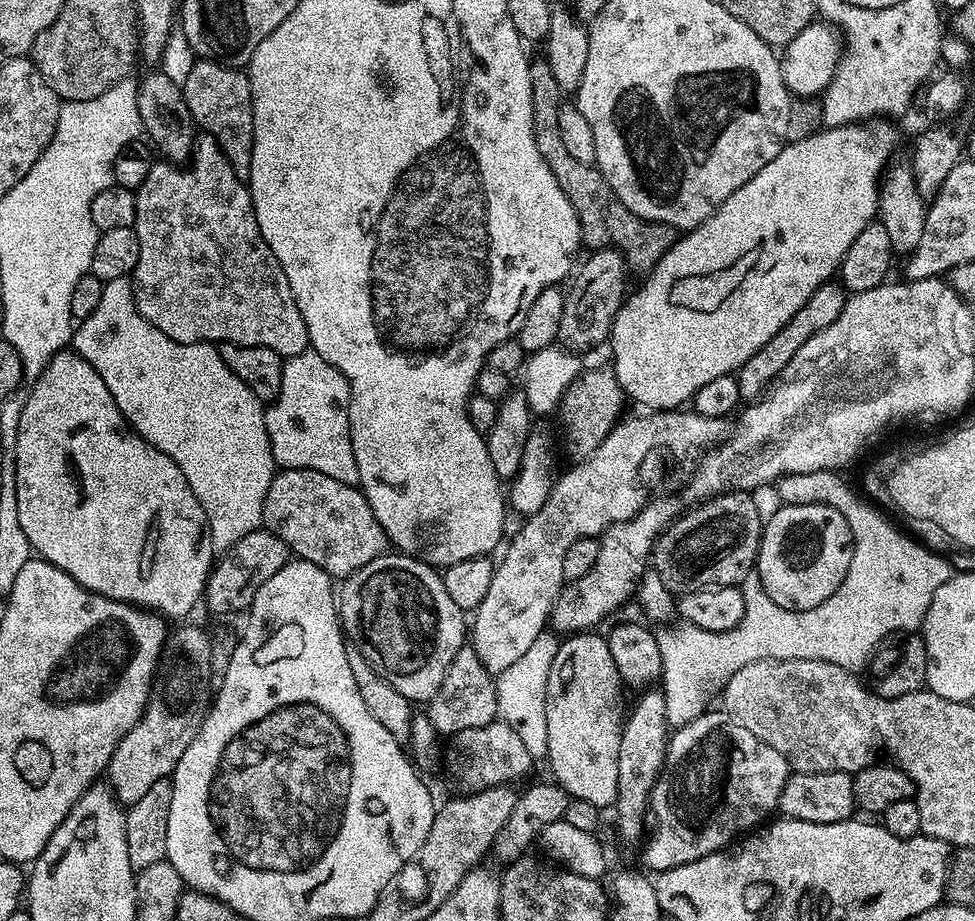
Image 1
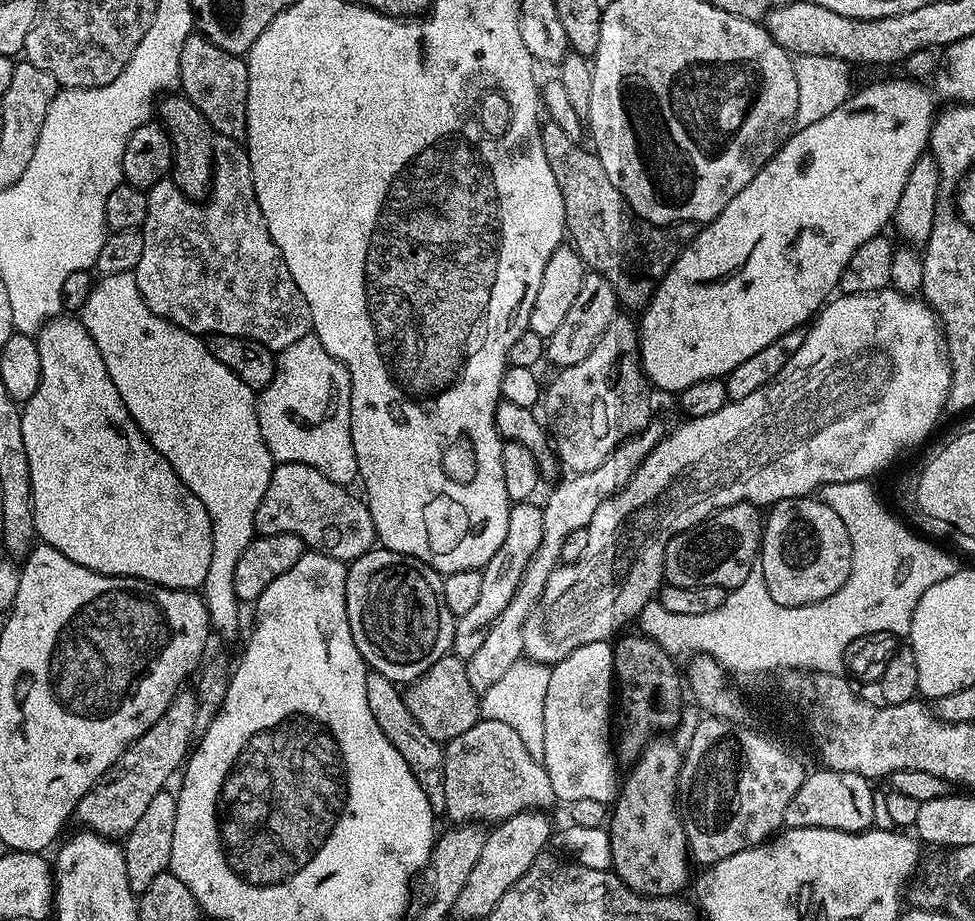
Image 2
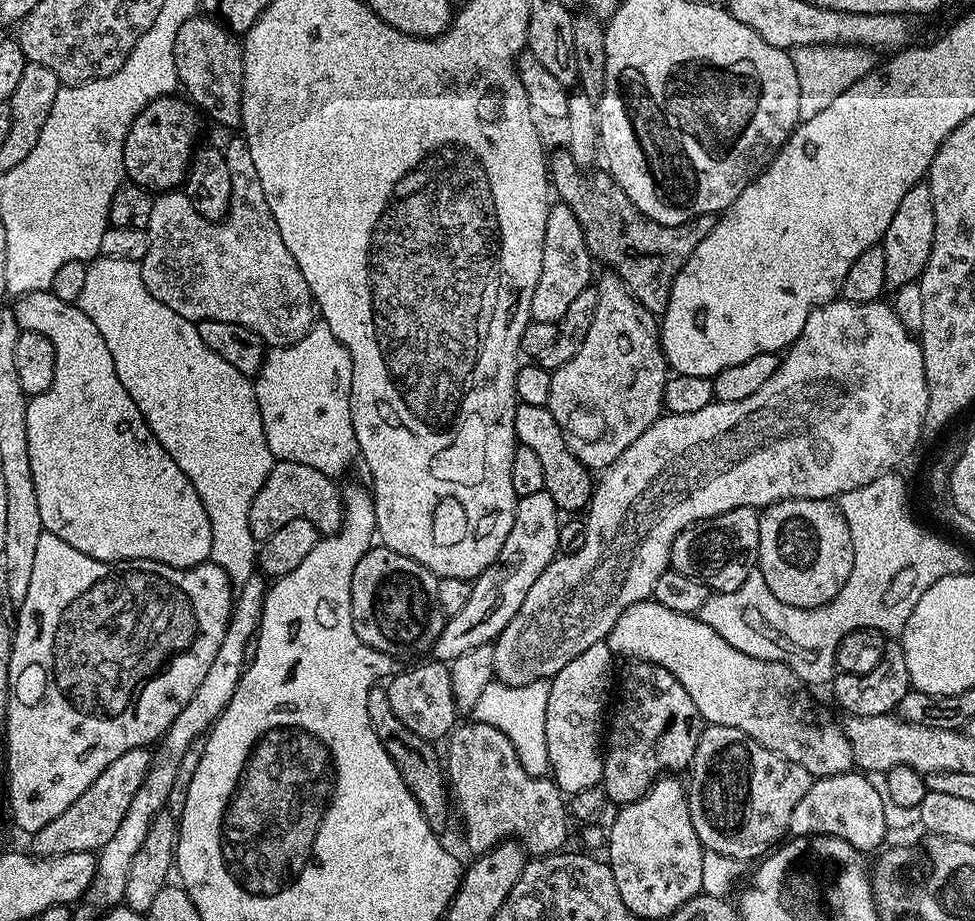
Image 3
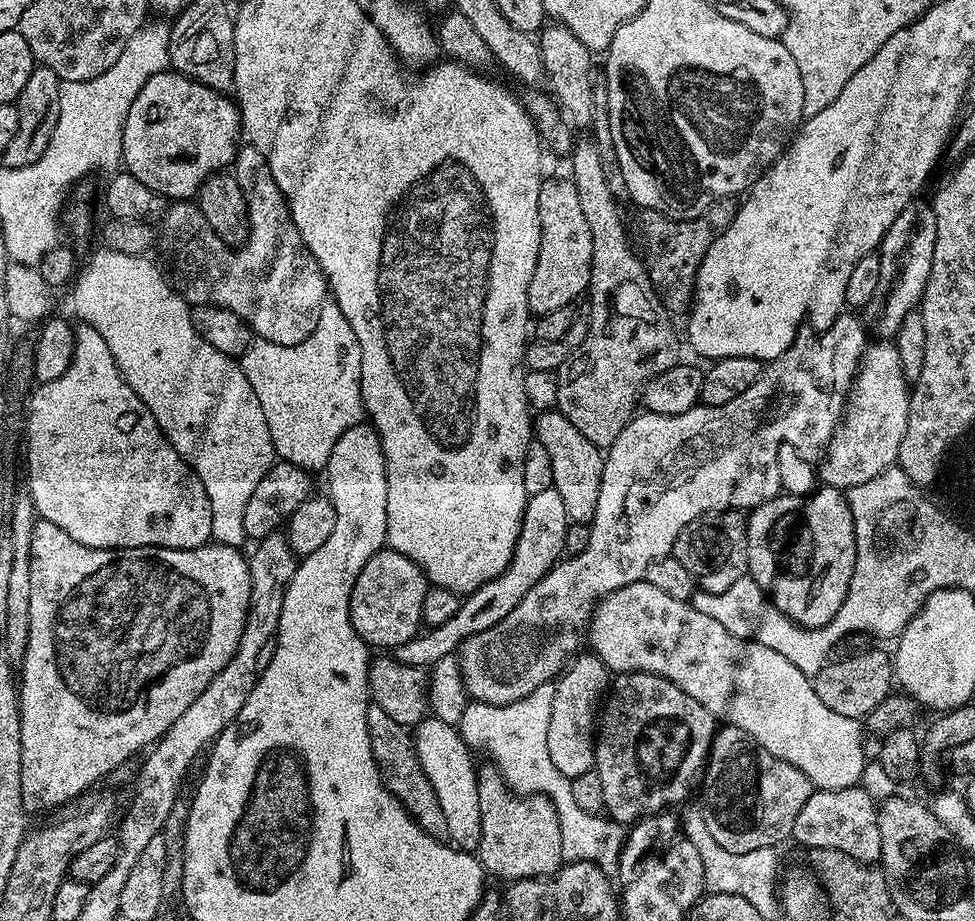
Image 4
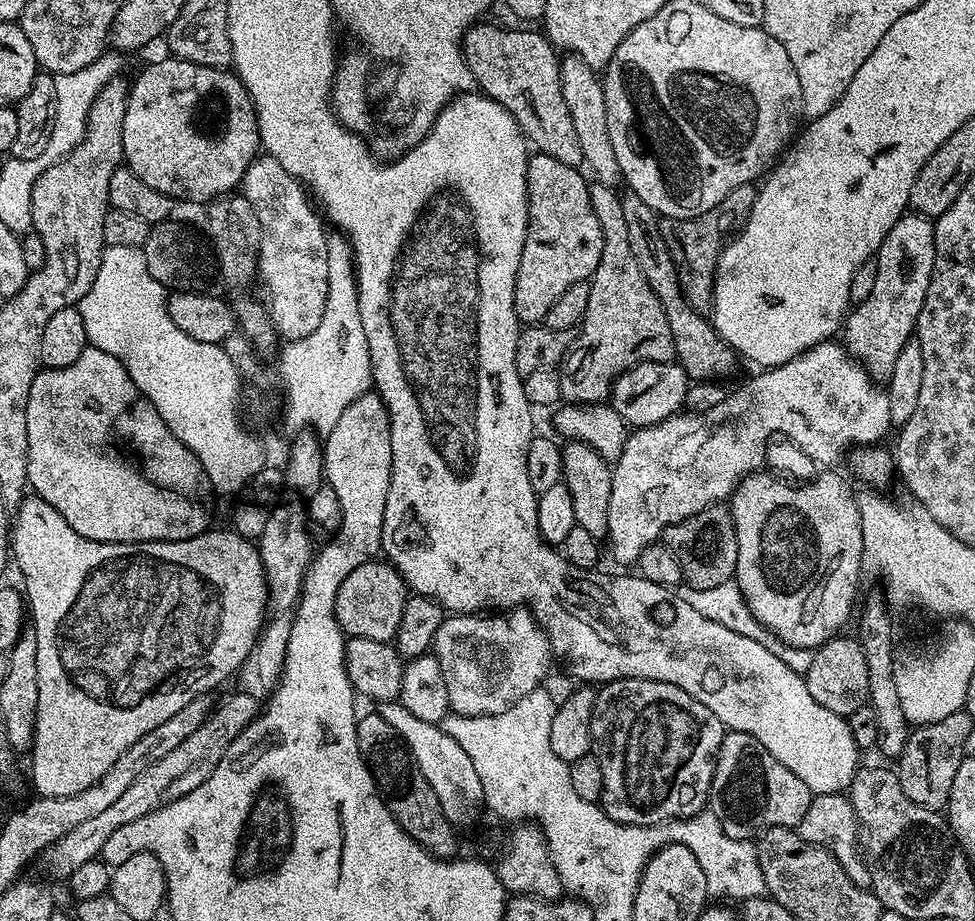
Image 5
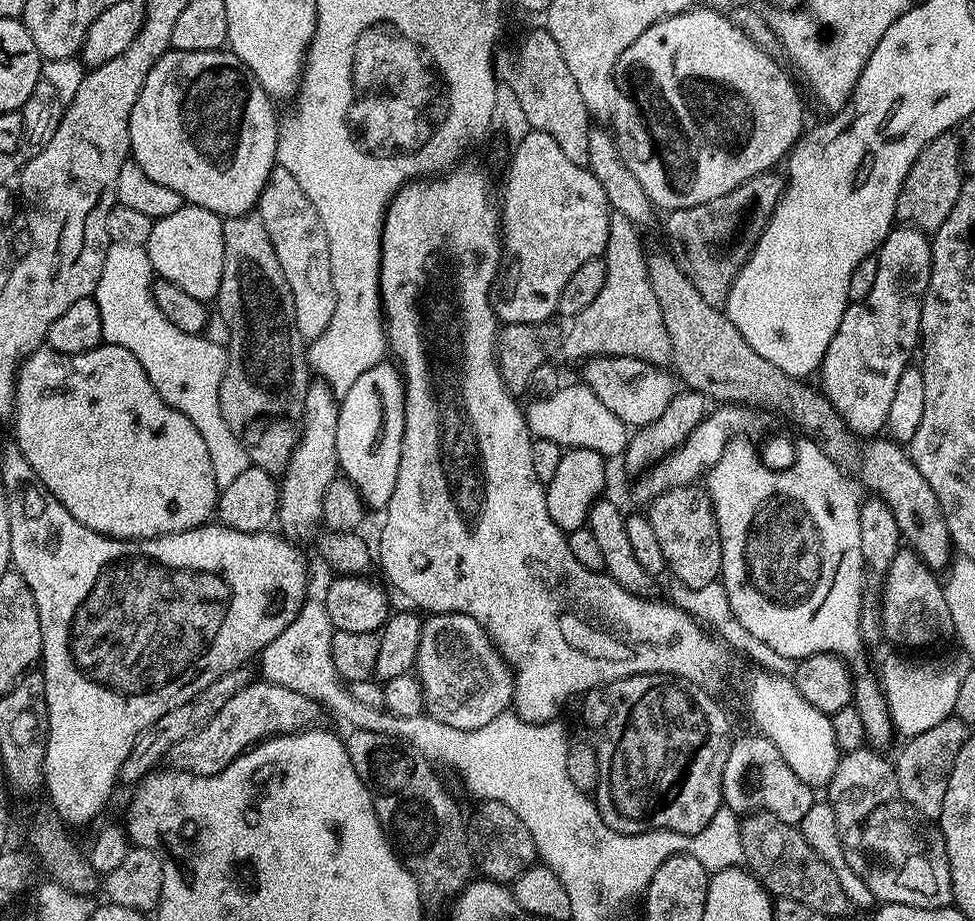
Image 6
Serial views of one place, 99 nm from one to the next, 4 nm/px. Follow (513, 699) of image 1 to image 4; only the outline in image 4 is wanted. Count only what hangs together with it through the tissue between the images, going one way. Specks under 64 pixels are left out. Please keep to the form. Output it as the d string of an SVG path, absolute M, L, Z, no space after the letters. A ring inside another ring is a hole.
M549 682L530 690L526 698L509 704L482 704L470 702L462 710L459 722L460 737L469 748L489 752L500 779L522 796L545 796L558 810L558 826L562 826L562 854L565 861L591 860L603 872L612 874L620 867L620 852L624 849L625 825L616 823L607 815L586 814L578 807L572 789L572 777L562 774L550 759L546 746L546 730L550 730L550 710L554 702L555 683Z

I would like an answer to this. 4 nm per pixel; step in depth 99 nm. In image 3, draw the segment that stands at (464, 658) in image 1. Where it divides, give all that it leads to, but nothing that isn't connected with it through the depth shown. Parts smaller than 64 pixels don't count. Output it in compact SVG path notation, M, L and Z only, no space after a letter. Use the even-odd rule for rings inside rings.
M435 658L429 664L420 664L417 668L397 671L387 681L386 687L390 698L390 708L406 730L414 730L418 738L429 742L443 741L457 727L458 709L454 702L454 686L450 682L450 667Z

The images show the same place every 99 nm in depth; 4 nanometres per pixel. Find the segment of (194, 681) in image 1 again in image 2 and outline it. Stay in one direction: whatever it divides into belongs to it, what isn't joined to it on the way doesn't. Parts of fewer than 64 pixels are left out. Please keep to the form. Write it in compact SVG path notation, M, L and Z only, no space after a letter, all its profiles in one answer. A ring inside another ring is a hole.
M181 690L177 692L176 697L172 699L171 704L164 712L164 716L158 718L158 722L154 722L144 734L137 737L133 744L102 773L95 786L78 802L74 813L75 819L77 821L80 819L84 823L81 825L87 831L97 832L99 836L109 838L123 838L128 835L134 822L138 822L138 818L142 818L143 811L150 804L150 798L163 791L172 774L185 763L194 744L191 730L193 729L196 703L197 693L195 691Z

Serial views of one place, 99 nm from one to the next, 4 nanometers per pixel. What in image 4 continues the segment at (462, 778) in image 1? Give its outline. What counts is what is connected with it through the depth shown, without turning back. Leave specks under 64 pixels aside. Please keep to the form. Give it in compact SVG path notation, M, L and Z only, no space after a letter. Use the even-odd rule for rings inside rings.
M481 763L476 773L478 778L478 798L480 799L480 821L482 834L478 859L489 877L501 876L504 882L533 880L539 876L553 876L565 863L562 854L562 826L558 826L558 810L554 810L554 802L545 796L522 796L513 792L497 772L495 764Z

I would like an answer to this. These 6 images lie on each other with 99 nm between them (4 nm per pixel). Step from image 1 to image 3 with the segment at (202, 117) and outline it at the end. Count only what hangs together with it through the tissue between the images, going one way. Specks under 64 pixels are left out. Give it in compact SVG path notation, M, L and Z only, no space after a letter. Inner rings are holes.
M197 14L191 16L186 22L182 22L182 30L178 30L178 38L174 41L174 66L178 70L179 87L188 91L187 99L205 117L208 115L214 123L221 124L224 128L239 129L241 127L244 50L241 41L229 32L219 19L208 14Z

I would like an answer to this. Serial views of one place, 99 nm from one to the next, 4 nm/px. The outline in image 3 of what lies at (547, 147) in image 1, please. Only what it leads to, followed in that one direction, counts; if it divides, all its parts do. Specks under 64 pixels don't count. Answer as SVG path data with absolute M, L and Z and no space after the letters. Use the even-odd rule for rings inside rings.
M566 150L551 153L550 156L550 184L563 203L569 204L574 210L574 214L578 218L578 222L584 231L586 238L586 246L588 251L592 253L597 261L600 260L604 264L610 265L611 271L622 278L622 282L631 290L632 296L642 306L646 306L646 310L662 314L668 305L670 298L670 290L676 275L682 270L682 266L690 258L690 254L694 254L694 250L698 246L698 242L702 242L702 238L706 238L706 234L710 234L710 230L716 225L717 217L695 216L694 219L688 220L685 224L678 226L666 226L659 224L650 219L646 214L642 214L638 210L638 206L634 206L634 202L630 202L630 198L626 198L626 194L616 184L612 183L611 176L607 171L593 171L586 174L585 169L580 168L575 162L571 154Z

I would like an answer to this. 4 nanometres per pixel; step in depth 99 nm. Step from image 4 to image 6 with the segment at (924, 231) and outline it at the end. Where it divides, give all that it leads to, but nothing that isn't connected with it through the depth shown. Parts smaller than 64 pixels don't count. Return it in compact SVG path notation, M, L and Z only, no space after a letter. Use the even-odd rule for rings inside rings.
M896 226L882 241L875 257L878 274L874 278L874 290L870 290L866 298L849 303L848 309L842 314L842 322L838 322L834 338L830 338L830 346L818 369L818 384L825 398L844 419L849 431L859 438L872 438L885 431L898 378L902 378L902 370L913 363L912 351L915 348L917 351L921 343L922 300L932 273L932 241L919 228Z

